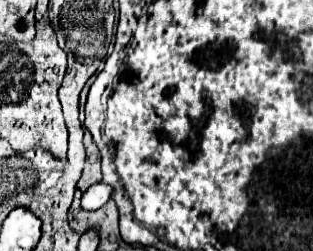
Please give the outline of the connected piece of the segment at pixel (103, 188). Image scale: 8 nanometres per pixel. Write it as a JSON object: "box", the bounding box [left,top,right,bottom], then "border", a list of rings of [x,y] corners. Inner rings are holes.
{"box":[82,182,114,210],"border":[[[98,182],[98,184],[90,186],[88,192],[82,196],[82,208],[84,210],[98,210],[98,208],[102,208],[110,200],[112,192],[114,192],[114,188],[104,184],[104,182]]]}

